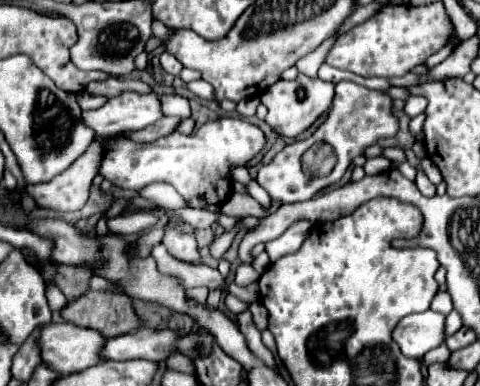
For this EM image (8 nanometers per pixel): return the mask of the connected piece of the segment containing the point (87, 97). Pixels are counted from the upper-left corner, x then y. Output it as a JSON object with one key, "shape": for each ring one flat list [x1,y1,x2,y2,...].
{"shape":[[78,92,76,100,78,100,82,110,94,110,94,108,100,108,106,102,106,96,94,96,94,94,88,94,88,92]]}

